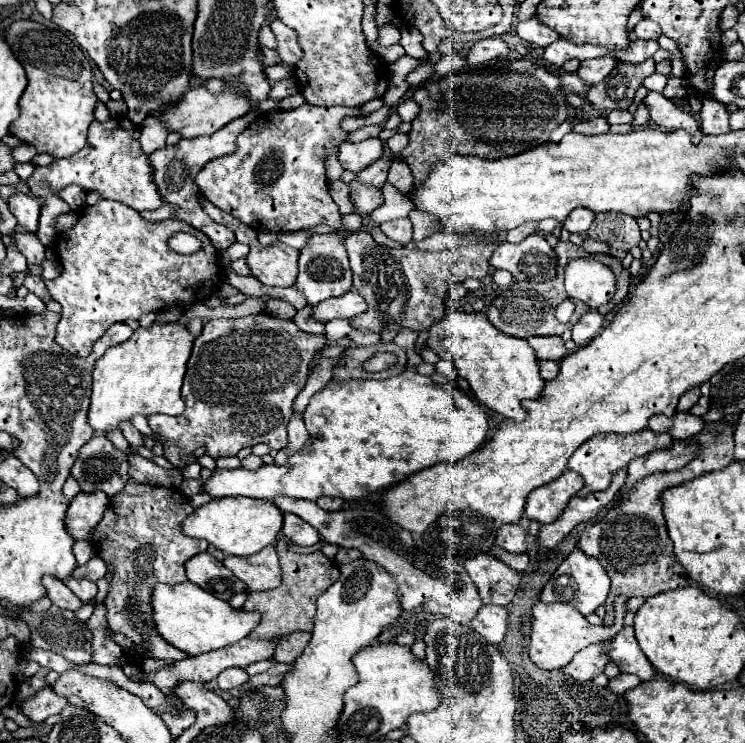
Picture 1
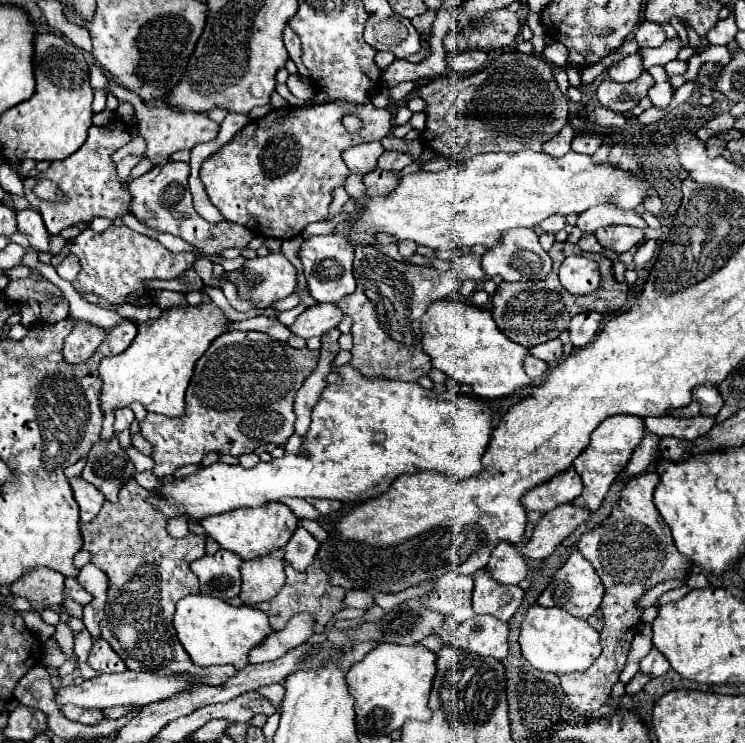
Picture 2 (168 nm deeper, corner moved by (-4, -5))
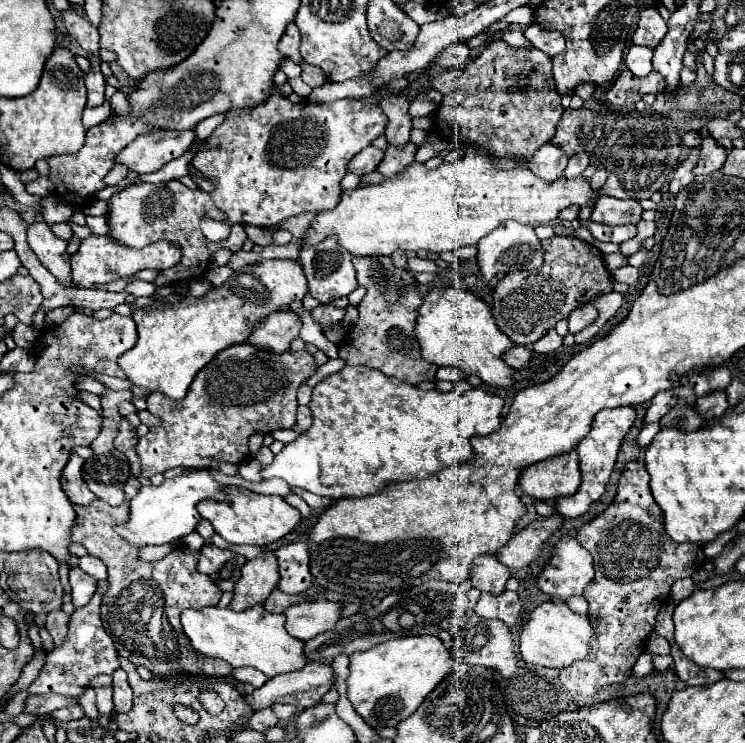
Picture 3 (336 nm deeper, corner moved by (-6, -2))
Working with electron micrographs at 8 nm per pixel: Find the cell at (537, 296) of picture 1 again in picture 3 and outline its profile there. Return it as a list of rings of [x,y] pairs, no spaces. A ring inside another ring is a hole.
[[[554,235],[552,239],[542,241],[542,247],[542,269],[506,273],[494,289],[494,321],[498,323],[500,331],[506,333],[516,345],[536,343],[558,321],[568,319],[572,311],[590,303],[598,295],[610,293],[614,287],[614,279],[604,265],[604,257],[594,245],[588,245],[574,235]]]

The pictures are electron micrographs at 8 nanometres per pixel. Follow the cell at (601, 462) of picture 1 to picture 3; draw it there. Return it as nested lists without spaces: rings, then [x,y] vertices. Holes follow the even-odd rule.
[[[616,407],[616,409],[602,409],[600,413],[596,413],[594,417],[594,423],[592,423],[592,431],[590,435],[586,435],[578,447],[576,447],[576,453],[580,455],[580,471],[582,471],[582,485],[578,489],[578,493],[570,499],[562,499],[562,501],[556,501],[556,511],[562,513],[564,517],[580,517],[588,511],[588,507],[598,501],[604,491],[606,491],[606,483],[612,475],[612,469],[614,469],[614,463],[618,459],[618,453],[620,453],[620,447],[622,447],[622,441],[624,437],[628,435],[628,431],[632,429],[634,425],[634,419],[636,419],[636,413],[632,407]]]

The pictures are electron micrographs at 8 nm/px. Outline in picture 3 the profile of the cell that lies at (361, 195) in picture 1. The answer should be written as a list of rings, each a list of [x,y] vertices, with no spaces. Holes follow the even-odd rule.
[[[412,143],[406,145],[406,149],[390,149],[388,147],[386,155],[384,155],[384,159],[376,171],[382,173],[386,179],[392,179],[398,173],[402,173],[414,161],[414,153],[416,153],[416,147]]]

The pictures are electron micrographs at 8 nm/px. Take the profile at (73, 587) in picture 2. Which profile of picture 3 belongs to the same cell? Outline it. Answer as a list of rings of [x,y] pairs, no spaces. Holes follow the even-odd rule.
[[[72,567],[70,569],[70,587],[72,587],[72,605],[76,609],[80,609],[92,599],[94,591],[96,591],[96,581],[90,575],[82,573],[82,569]]]

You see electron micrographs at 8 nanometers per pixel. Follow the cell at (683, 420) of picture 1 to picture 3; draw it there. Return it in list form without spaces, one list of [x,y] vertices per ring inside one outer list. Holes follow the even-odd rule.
[[[710,393],[710,397],[702,397],[702,401],[696,403],[696,413],[710,421],[714,417],[724,415],[724,411],[728,409],[728,401],[726,401],[726,393]]]

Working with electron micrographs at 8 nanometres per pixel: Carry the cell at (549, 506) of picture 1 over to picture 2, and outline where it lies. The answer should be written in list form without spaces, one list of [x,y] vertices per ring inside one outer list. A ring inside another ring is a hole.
[[[570,466],[568,470],[556,474],[552,480],[528,490],[522,496],[522,504],[526,510],[538,510],[542,514],[554,510],[560,504],[572,502],[582,492],[582,480],[578,472]]]

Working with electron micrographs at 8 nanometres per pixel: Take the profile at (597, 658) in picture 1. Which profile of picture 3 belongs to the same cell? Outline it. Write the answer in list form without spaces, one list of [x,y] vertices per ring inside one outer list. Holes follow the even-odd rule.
[[[642,461],[626,463],[616,499],[602,515],[586,523],[576,539],[594,557],[596,577],[584,593],[590,605],[588,617],[594,627],[594,639],[588,657],[562,669],[560,681],[568,691],[592,697],[602,687],[624,683],[630,677],[632,665],[644,653],[646,637],[654,629],[656,613],[664,605],[670,585],[690,577],[704,563],[704,555],[700,545],[678,545],[664,533],[662,509],[652,497],[650,475]]]

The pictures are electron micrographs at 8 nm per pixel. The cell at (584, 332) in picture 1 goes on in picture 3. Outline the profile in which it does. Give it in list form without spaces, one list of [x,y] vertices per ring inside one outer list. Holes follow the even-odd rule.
[[[584,305],[584,309],[576,309],[576,311],[570,315],[570,319],[568,319],[568,323],[570,323],[570,333],[574,335],[574,333],[582,331],[582,329],[588,327],[596,317],[598,317],[598,311],[596,311],[594,305]]]

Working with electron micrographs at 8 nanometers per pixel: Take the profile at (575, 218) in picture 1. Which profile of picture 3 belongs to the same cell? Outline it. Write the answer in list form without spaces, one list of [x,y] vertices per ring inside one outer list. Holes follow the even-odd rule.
[[[602,195],[590,215],[590,221],[604,223],[604,225],[628,225],[638,223],[642,215],[642,207],[638,201],[622,201],[616,197]]]

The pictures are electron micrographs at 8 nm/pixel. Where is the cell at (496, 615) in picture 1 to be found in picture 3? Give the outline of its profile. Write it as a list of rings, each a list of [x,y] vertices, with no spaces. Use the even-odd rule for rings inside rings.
[[[470,615],[462,627],[454,631],[454,647],[452,647],[452,657],[454,661],[462,661],[468,665],[484,665],[490,669],[500,671],[504,677],[510,677],[518,669],[518,657],[514,653],[514,643],[510,629],[504,625],[504,621],[498,619],[482,619],[478,615]]]

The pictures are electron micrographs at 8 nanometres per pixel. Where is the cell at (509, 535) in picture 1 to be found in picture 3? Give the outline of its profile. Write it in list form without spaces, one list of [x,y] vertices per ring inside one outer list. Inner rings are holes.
[[[484,553],[474,559],[470,581],[476,589],[488,591],[492,595],[500,595],[510,577],[512,577],[512,571],[506,569],[506,565],[502,565],[496,555]]]

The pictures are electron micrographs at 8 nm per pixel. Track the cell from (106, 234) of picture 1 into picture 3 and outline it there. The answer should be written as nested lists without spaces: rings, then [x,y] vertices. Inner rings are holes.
[[[90,235],[90,237],[82,239],[78,253],[70,259],[72,279],[76,281],[78,287],[94,289],[98,285],[112,283],[112,281],[118,281],[118,279],[128,277],[128,275],[136,275],[142,269],[154,269],[154,271],[170,269],[180,261],[180,257],[182,257],[180,249],[174,247],[174,243],[166,243],[166,241],[146,245],[144,249],[132,249],[128,245],[118,243],[110,235]]]

